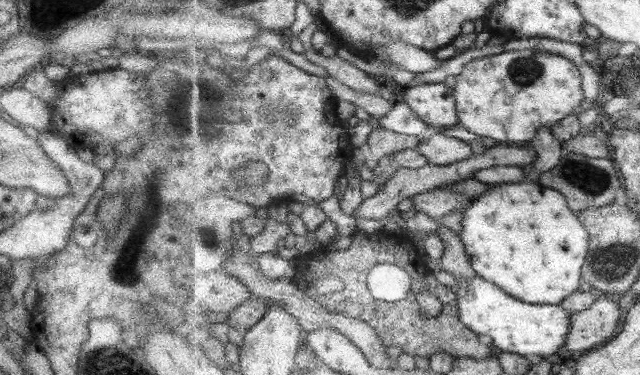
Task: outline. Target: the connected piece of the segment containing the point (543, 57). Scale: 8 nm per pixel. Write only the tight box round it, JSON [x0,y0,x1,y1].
[455,49,584,144]

